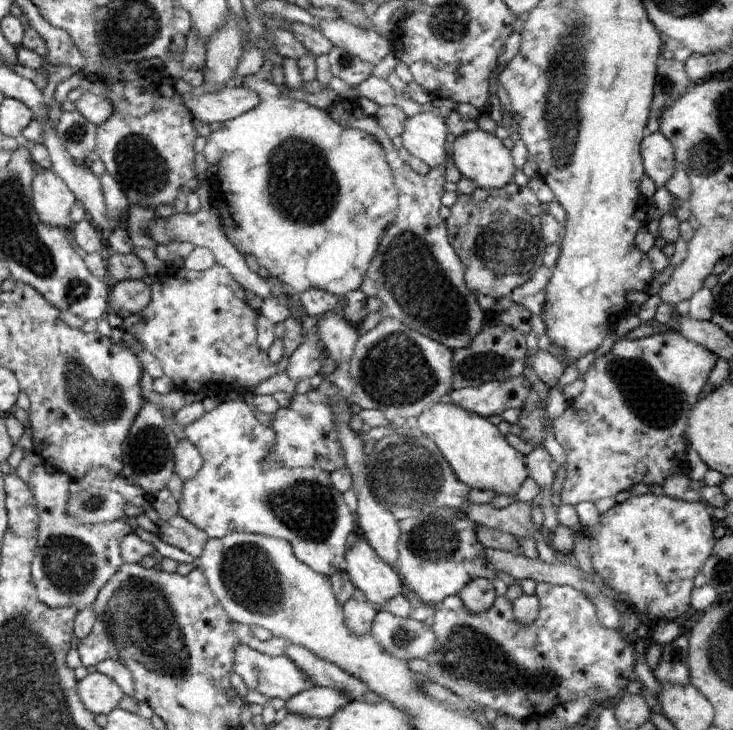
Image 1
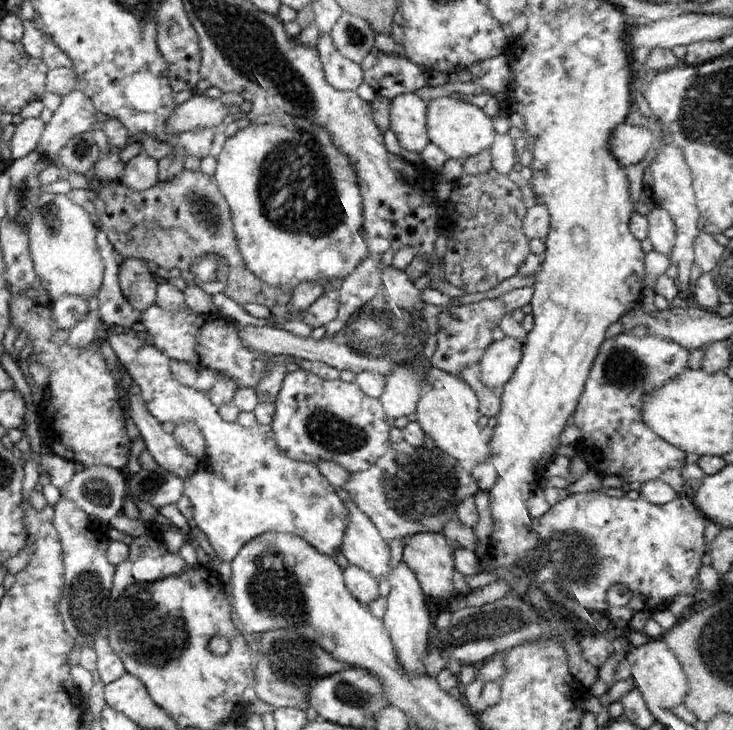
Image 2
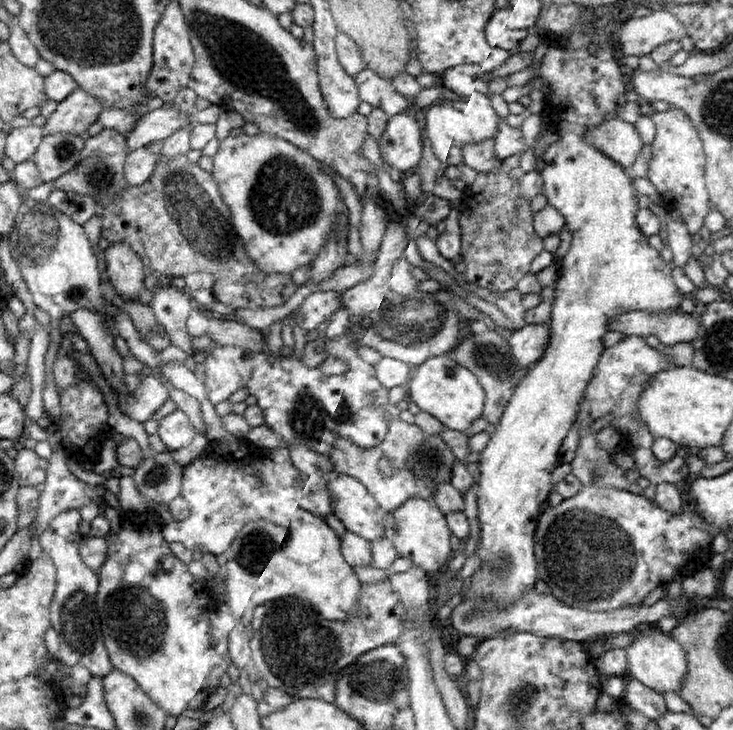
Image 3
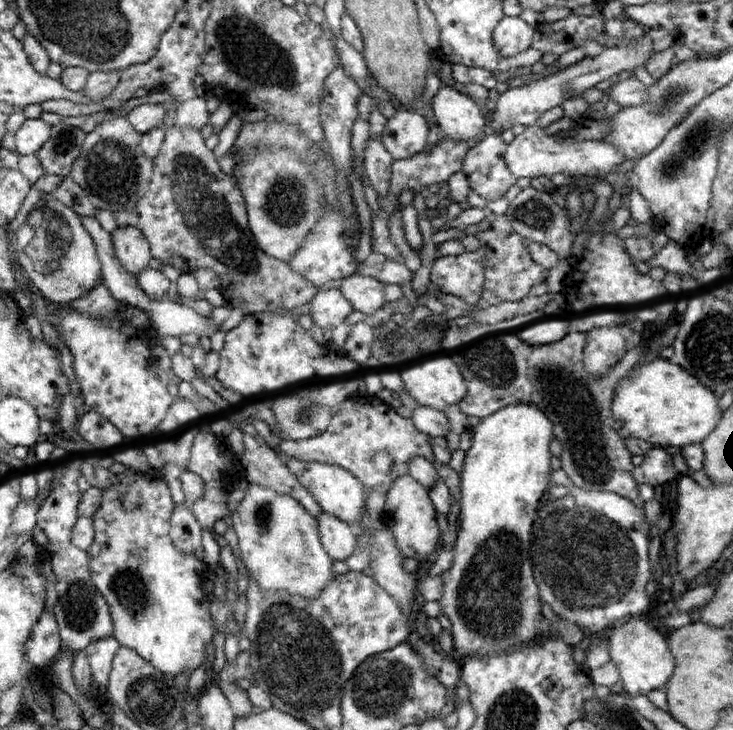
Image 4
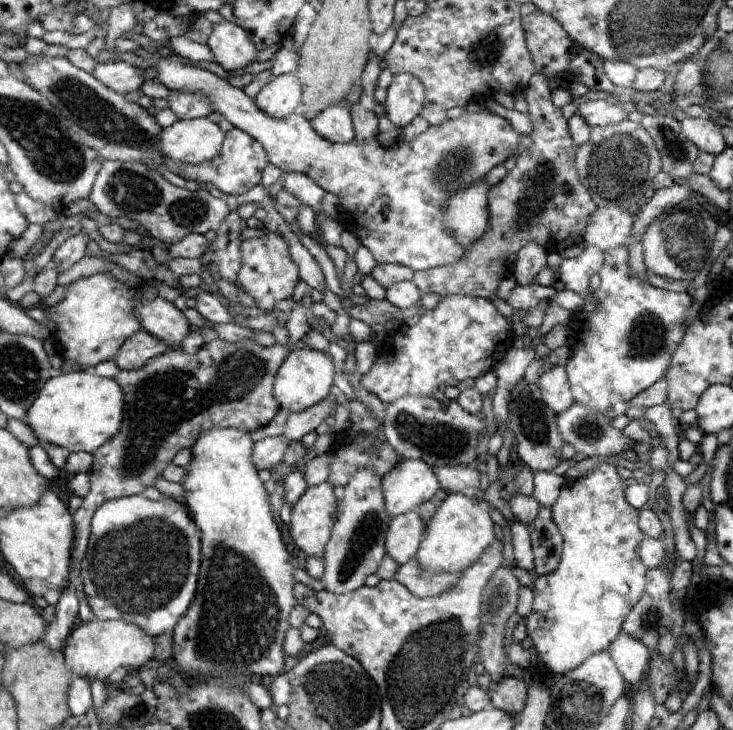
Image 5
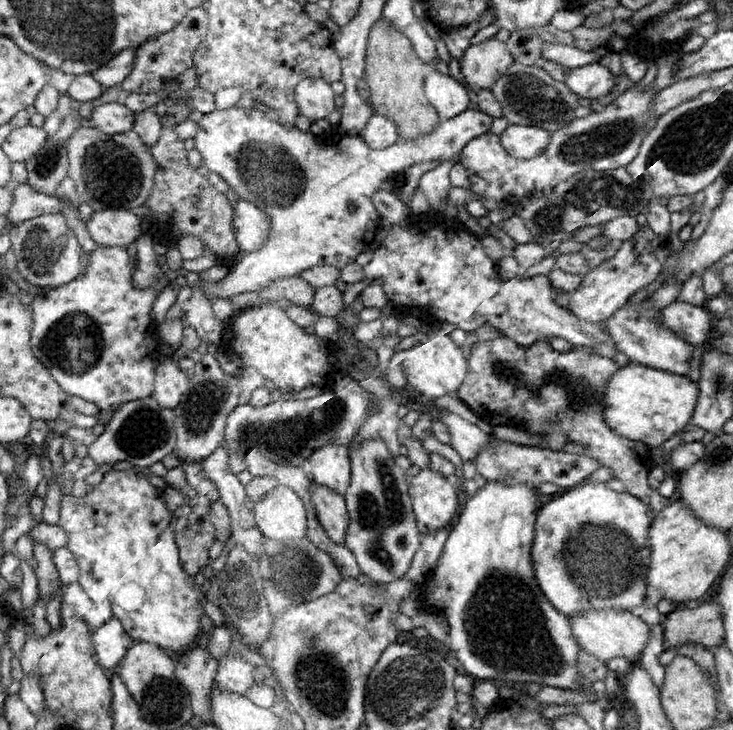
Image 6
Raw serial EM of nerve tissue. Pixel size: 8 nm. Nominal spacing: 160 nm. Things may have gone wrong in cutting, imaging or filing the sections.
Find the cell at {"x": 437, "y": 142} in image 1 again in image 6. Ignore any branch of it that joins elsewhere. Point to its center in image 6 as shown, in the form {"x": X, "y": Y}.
{"x": 381, "y": 132}

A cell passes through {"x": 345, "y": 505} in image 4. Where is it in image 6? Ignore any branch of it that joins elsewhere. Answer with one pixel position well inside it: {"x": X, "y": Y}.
{"x": 329, "y": 465}

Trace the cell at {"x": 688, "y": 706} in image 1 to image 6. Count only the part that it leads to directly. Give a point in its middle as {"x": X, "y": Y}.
{"x": 607, "y": 634}

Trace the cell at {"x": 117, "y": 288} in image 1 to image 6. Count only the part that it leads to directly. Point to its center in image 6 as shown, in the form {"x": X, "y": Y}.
{"x": 110, "y": 228}

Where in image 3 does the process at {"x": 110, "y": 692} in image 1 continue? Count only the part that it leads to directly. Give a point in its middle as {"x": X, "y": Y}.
{"x": 139, "y": 721}

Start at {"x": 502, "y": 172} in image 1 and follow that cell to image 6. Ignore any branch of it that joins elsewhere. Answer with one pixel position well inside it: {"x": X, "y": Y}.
{"x": 450, "y": 98}

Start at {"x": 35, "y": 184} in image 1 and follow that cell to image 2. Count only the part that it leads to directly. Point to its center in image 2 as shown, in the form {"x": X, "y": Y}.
{"x": 62, "y": 238}

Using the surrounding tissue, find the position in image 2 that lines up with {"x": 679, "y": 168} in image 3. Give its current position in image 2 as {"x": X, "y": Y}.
{"x": 667, "y": 171}

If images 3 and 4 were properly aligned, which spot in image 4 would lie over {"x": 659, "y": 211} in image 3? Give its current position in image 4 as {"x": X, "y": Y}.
{"x": 657, "y": 239}

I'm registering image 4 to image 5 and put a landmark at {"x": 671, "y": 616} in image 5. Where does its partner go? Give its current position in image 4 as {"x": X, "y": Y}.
{"x": 58, "y": 604}

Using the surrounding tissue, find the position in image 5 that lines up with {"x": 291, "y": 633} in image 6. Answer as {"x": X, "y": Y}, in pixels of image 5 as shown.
{"x": 448, "y": 639}

